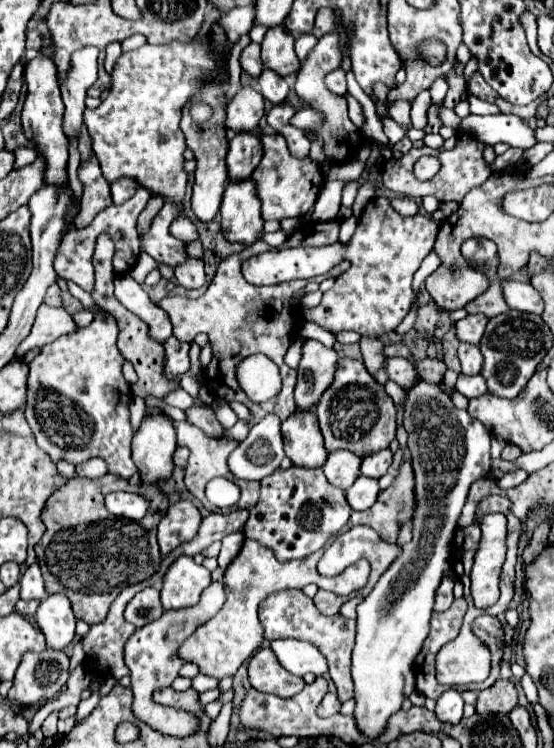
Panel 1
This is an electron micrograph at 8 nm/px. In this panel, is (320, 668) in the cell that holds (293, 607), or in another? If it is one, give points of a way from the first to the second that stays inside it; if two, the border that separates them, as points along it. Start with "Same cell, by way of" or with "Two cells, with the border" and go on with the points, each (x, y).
Two cells, with the border (271, 641), (289, 638), (313, 644), (327, 658), (328, 672)

